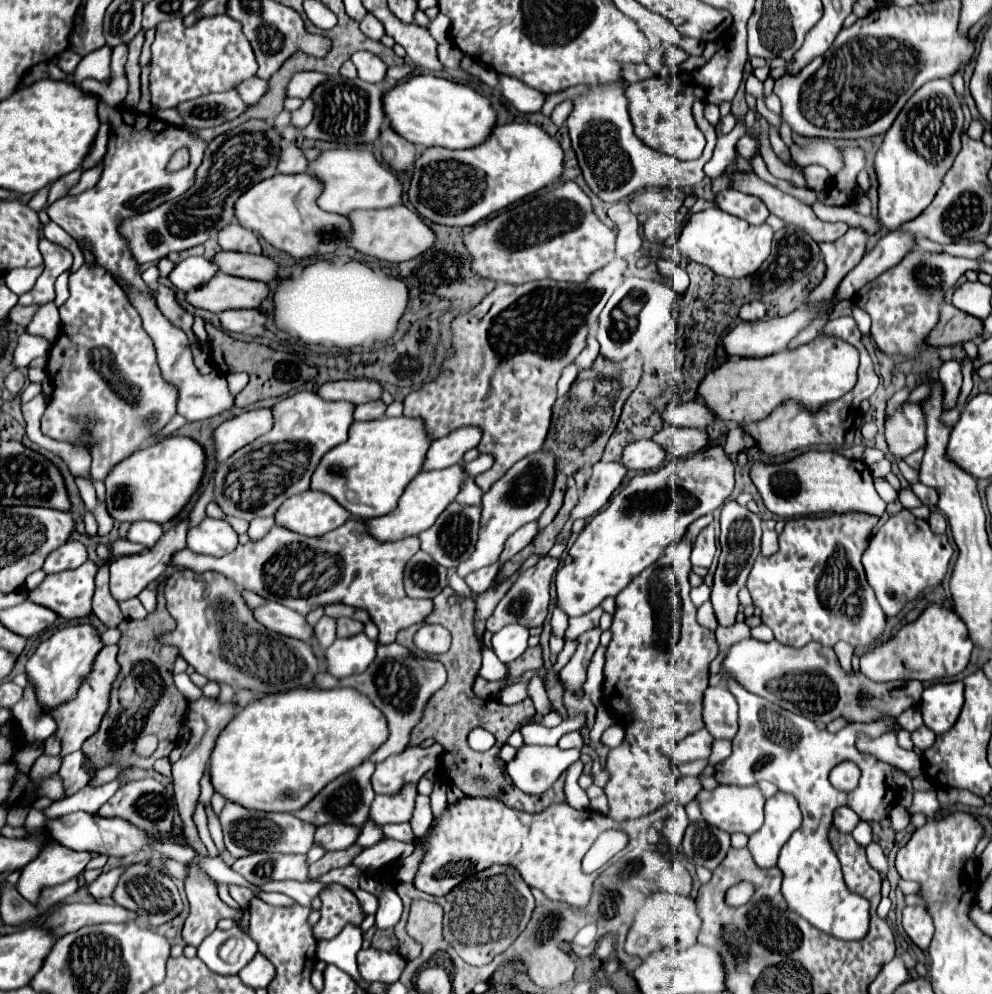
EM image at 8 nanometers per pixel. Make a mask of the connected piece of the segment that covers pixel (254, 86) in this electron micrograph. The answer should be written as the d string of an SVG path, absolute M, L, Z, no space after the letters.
M256 76L244 80L242 84L236 86L236 92L242 96L242 100L246 100L246 104L254 104L262 98L262 94L266 92L268 88L268 82L266 80L260 80Z

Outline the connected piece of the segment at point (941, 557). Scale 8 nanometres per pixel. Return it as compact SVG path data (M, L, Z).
M902 510L868 540L862 566L884 614L896 616L908 600L924 592L928 586L936 586L944 580L952 554L954 548L946 534L934 534L926 520L912 516L908 510Z

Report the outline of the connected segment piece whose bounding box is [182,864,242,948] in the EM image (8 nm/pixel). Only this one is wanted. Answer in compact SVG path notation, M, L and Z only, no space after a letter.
M190 864L190 874L184 884L186 884L186 896L190 902L190 914L182 928L182 938L186 944L198 948L198 944L210 932L216 930L218 920L232 918L238 922L238 918L242 918L242 910L236 912L236 910L228 908L218 898L214 882L202 870L198 870L194 864Z

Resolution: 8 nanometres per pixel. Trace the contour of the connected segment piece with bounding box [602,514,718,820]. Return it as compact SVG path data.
M706 514L698 518L694 524L690 524L686 536L678 542L666 548L664 556L654 562L650 568L642 570L640 576L636 576L618 596L616 596L616 614L612 622L612 642L606 650L606 666L604 666L604 686L602 686L602 702L606 702L608 710L612 704L612 716L622 722L622 710L625 723L624 742L610 750L606 758L604 770L608 772L608 782L604 786L604 792L610 802L610 816L614 820L636 820L642 816L648 816L656 812L660 806L668 804L672 800L670 794L670 774L672 774L672 760L674 752L678 752L678 744L682 738L686 738L692 732L704 727L702 720L702 694L708 688L708 676L710 676L710 662L718 654L718 646L714 640L714 632L708 628L702 628L696 622L696 606L690 600L690 552L692 544L702 528L706 528L712 522L712 514Z

